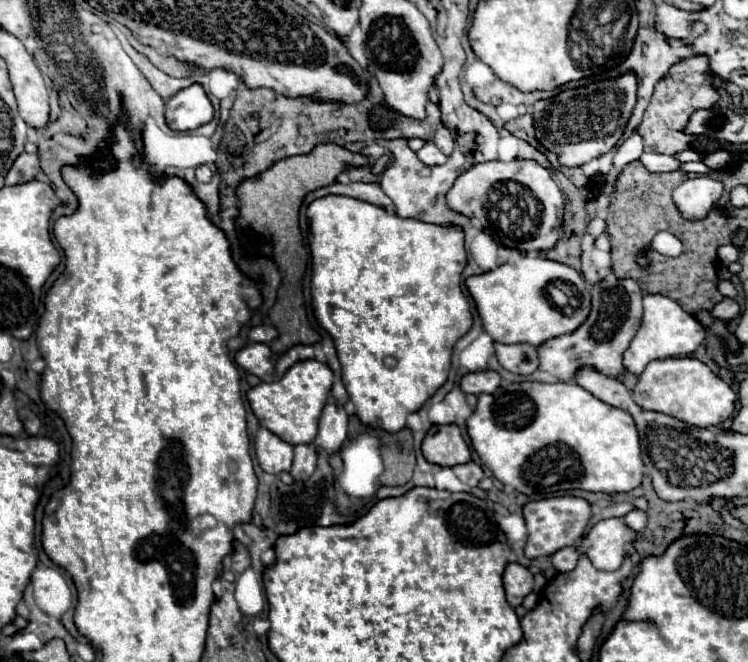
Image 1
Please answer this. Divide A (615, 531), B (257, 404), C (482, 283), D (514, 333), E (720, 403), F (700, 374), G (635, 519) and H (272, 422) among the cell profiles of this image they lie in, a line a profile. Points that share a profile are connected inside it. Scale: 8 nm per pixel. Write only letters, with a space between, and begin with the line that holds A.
A
B H
C D
E F
G

